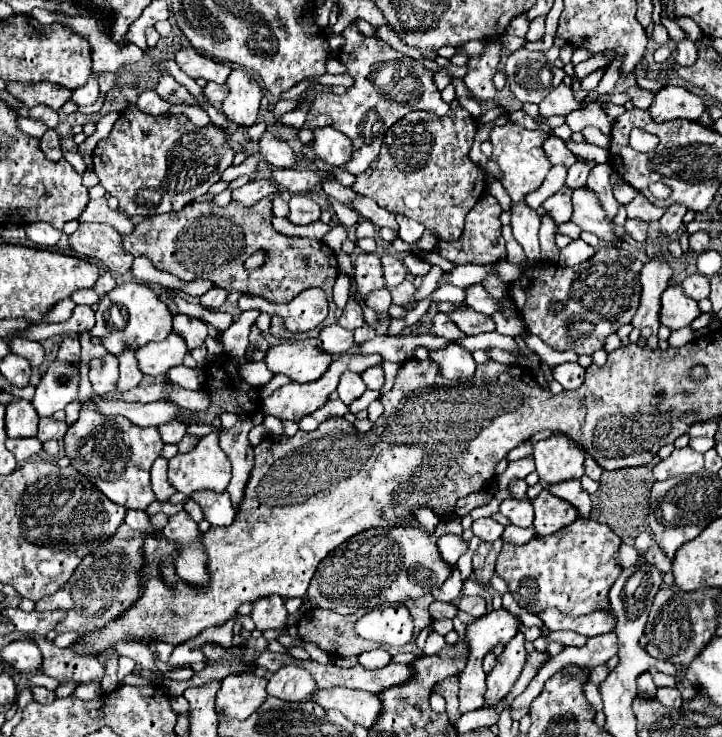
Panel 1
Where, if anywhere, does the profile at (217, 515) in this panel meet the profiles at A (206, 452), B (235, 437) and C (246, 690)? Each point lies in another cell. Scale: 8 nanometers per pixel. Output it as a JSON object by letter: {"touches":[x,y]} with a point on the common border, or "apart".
{"A":{"touches":[208,490]},"B":{"touches":[230,501]},"C":"apart"}

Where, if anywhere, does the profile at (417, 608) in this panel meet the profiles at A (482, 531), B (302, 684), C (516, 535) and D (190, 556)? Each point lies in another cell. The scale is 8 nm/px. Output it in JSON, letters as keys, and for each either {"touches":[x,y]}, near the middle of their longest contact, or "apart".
{"A":"apart","B":"apart","C":"apart","D":"apart"}

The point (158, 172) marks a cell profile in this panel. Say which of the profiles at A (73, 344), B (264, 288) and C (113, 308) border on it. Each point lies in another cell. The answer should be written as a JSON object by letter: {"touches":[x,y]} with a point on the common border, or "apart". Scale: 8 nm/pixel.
{"A":"apart","B":{"touches":[169,212]},"C":"apart"}

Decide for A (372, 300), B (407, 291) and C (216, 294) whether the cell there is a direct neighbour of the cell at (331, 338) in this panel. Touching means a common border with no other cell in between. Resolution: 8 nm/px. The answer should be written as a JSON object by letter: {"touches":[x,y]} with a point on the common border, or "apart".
{"A":"apart","B":"apart","C":"apart"}

